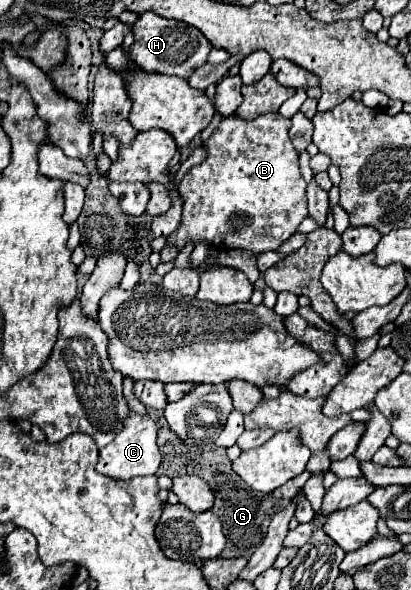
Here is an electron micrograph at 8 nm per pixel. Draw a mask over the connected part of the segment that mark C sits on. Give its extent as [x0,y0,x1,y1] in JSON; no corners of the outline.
[96,413,162,481]

